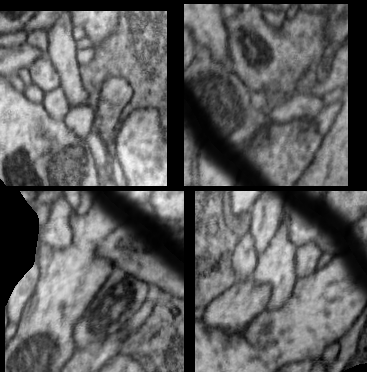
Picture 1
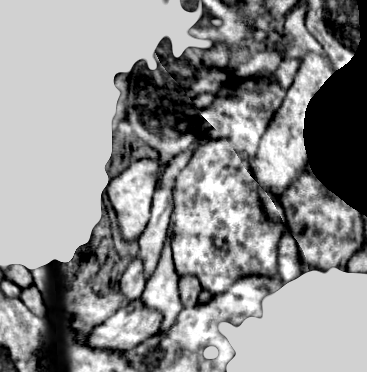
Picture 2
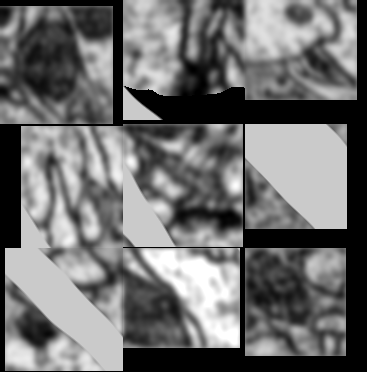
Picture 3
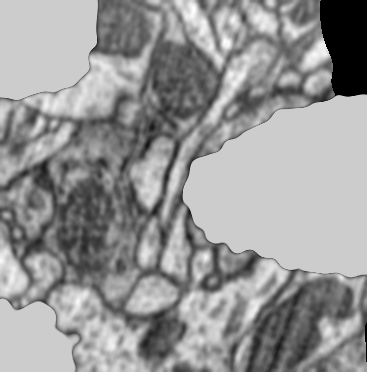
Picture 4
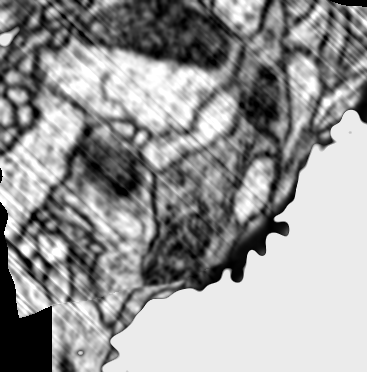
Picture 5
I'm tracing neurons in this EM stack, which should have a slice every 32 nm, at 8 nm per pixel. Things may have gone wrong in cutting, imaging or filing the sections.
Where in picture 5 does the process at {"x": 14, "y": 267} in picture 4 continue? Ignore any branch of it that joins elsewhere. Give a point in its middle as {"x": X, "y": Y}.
{"x": 111, "y": 304}

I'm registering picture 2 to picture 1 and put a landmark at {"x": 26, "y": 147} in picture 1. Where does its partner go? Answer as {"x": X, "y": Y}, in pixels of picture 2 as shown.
{"x": 8, "y": 341}

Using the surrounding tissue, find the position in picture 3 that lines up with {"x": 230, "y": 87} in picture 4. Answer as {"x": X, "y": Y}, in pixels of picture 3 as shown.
{"x": 10, "y": 70}

